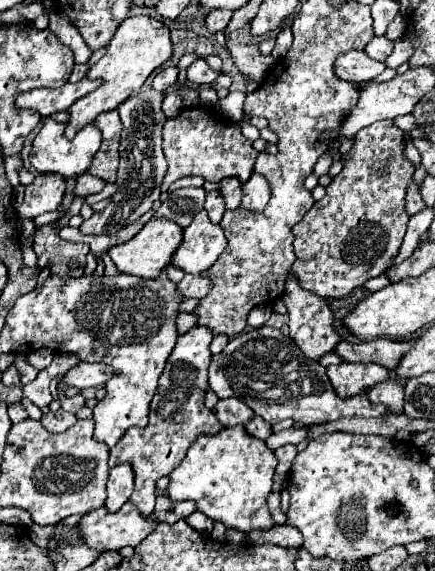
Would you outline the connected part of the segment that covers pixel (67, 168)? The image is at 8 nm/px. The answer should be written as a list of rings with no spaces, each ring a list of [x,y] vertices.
[[[50,117],[42,119],[42,127],[34,139],[34,147],[32,147],[32,153],[30,153],[30,163],[38,169],[38,171],[56,171],[64,177],[72,177],[72,175],[80,175],[84,173],[90,163],[92,163],[92,157],[94,153],[100,149],[100,143],[102,143],[102,135],[100,135],[100,129],[92,123],[88,123],[88,127],[82,127],[74,139],[68,139],[64,135],[64,129],[66,129],[66,123],[58,123]]]

